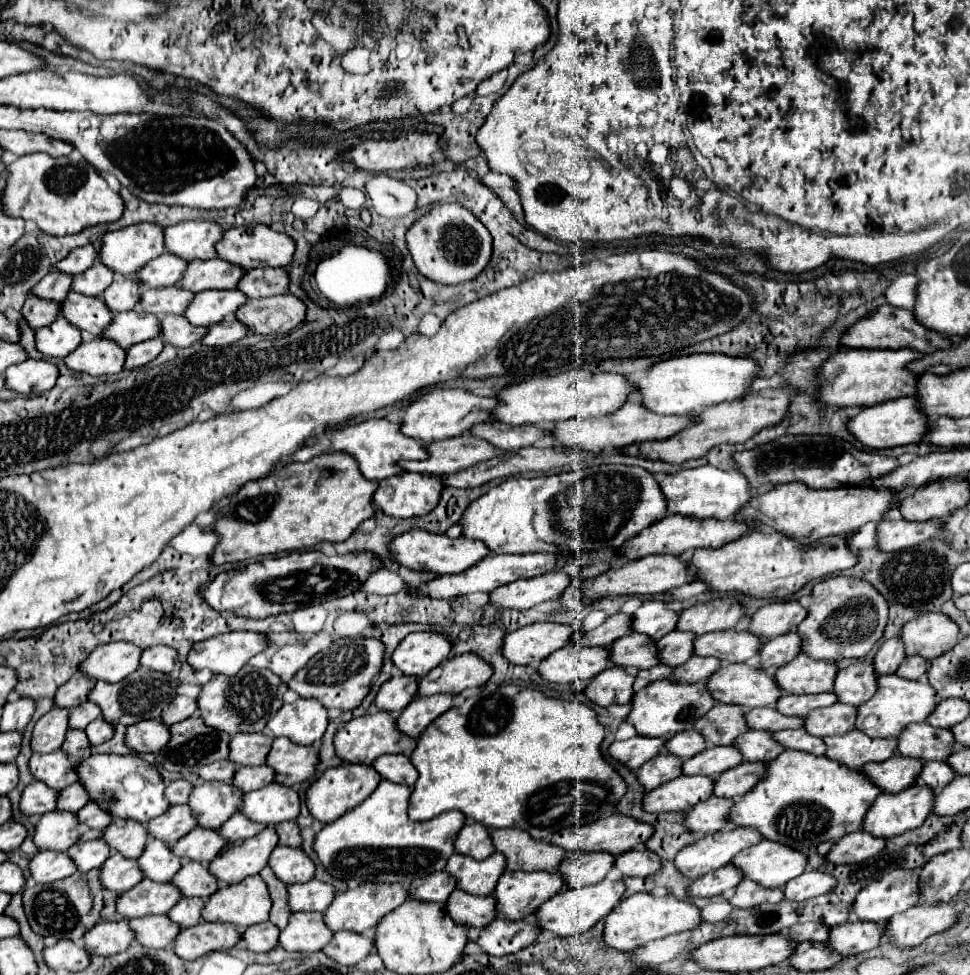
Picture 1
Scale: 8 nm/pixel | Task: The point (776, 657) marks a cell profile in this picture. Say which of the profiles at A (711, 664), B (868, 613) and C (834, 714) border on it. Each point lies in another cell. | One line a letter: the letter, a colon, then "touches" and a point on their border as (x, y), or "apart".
A: apart
B: touches (802, 640)
C: apart

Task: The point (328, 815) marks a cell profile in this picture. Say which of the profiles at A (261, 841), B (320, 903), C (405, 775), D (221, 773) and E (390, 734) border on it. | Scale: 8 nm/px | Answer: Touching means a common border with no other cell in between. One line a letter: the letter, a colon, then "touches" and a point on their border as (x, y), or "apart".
A: apart
B: apart
C: touches (377, 771)
D: apart
E: touches (357, 763)

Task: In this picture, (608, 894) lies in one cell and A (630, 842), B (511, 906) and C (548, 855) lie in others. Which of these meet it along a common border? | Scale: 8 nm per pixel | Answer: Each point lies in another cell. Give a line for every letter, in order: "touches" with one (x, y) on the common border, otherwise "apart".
A: apart
B: touches (548, 900)
C: apart

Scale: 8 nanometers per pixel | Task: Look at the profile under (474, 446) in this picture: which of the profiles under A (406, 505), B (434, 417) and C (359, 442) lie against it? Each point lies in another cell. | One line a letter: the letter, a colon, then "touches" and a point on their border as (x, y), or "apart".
A: touches (422, 472)
B: touches (448, 436)
C: touches (414, 459)

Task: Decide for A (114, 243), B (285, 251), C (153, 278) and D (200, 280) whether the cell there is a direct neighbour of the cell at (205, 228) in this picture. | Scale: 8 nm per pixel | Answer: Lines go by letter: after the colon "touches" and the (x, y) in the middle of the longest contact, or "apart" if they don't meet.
A: touches (164, 240)
B: touches (217, 244)
C: touches (177, 256)
D: touches (202, 259)

